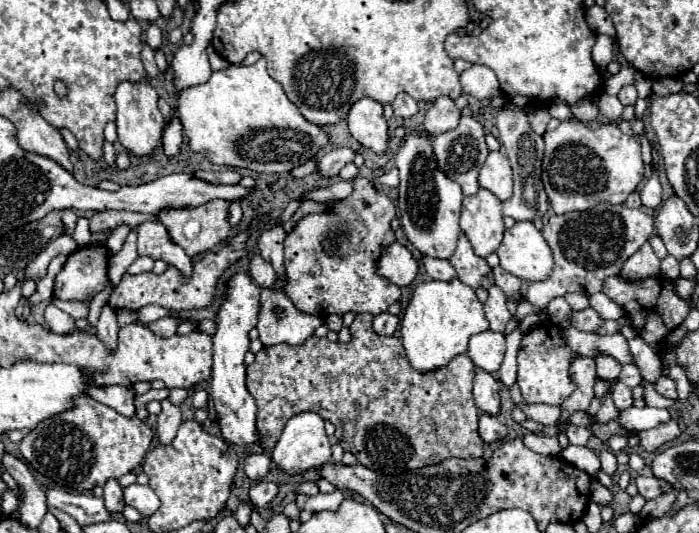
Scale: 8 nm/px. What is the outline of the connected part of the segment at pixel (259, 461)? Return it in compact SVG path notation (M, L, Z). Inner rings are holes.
M260 452L260 454L248 454L246 460L244 460L244 470L246 470L246 476L250 480L258 480L258 478L264 478L270 470L270 456L266 452Z

